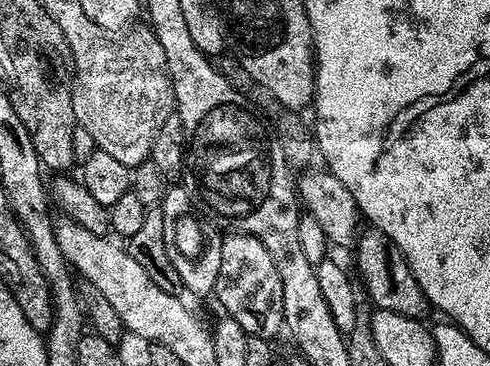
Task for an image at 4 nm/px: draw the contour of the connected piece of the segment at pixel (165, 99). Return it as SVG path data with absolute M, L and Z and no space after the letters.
M150 25L138 26L121 33L91 26L91 78L79 78L79 90L71 90L77 125L93 136L98 149L129 168L150 159L161 124L176 113L165 52Z

